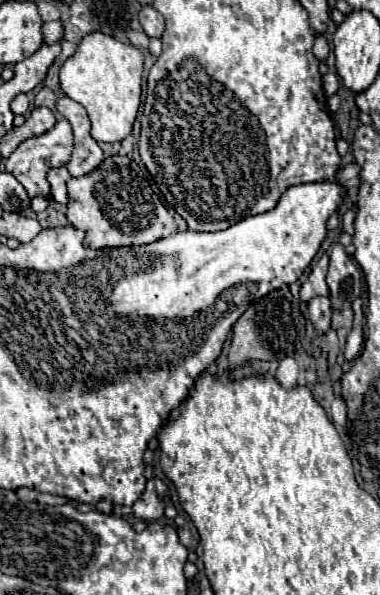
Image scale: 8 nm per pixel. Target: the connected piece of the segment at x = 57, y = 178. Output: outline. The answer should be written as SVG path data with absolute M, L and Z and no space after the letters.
M64 166L48 170L48 182L50 182L52 200L56 200L60 204L68 202L68 194L66 194L66 180L68 178L70 178L70 174L68 174L68 170Z

